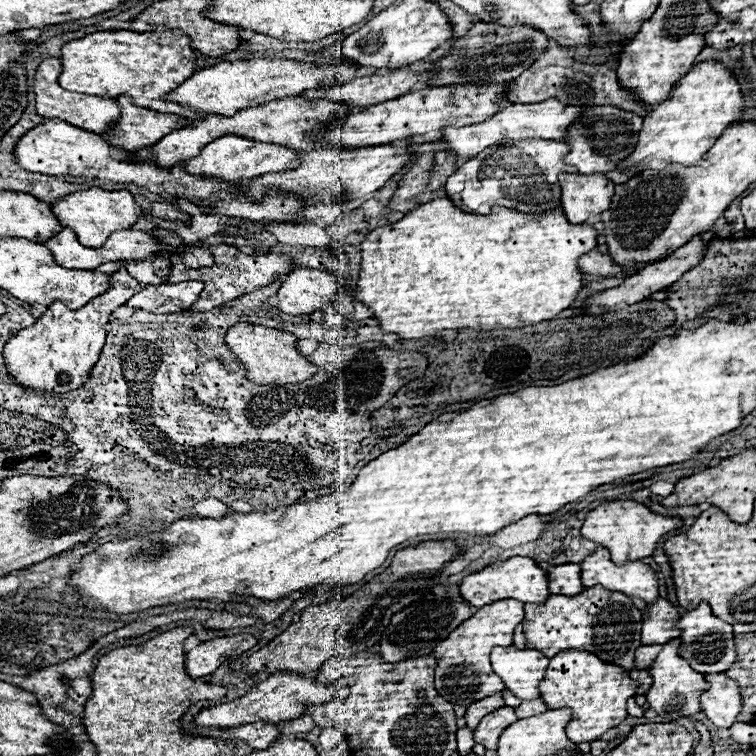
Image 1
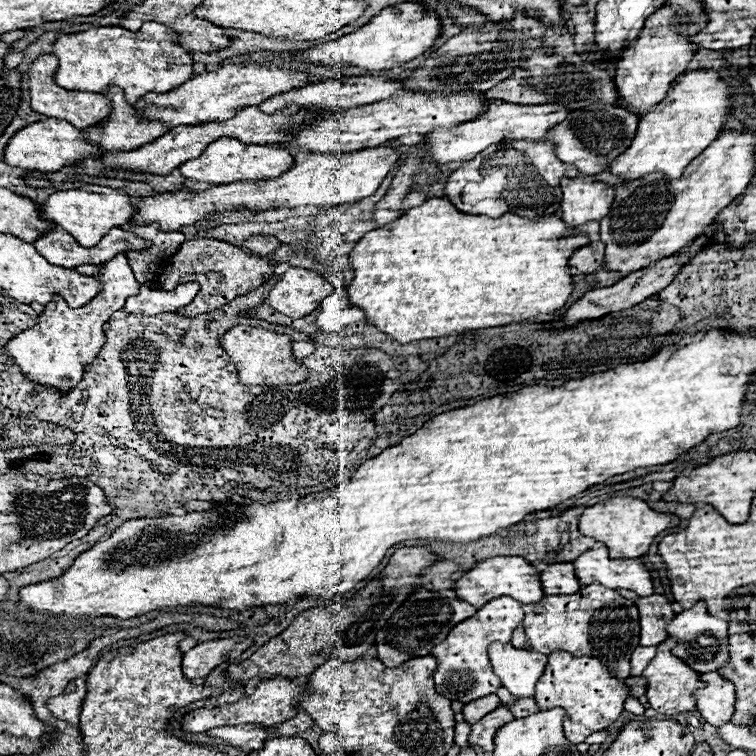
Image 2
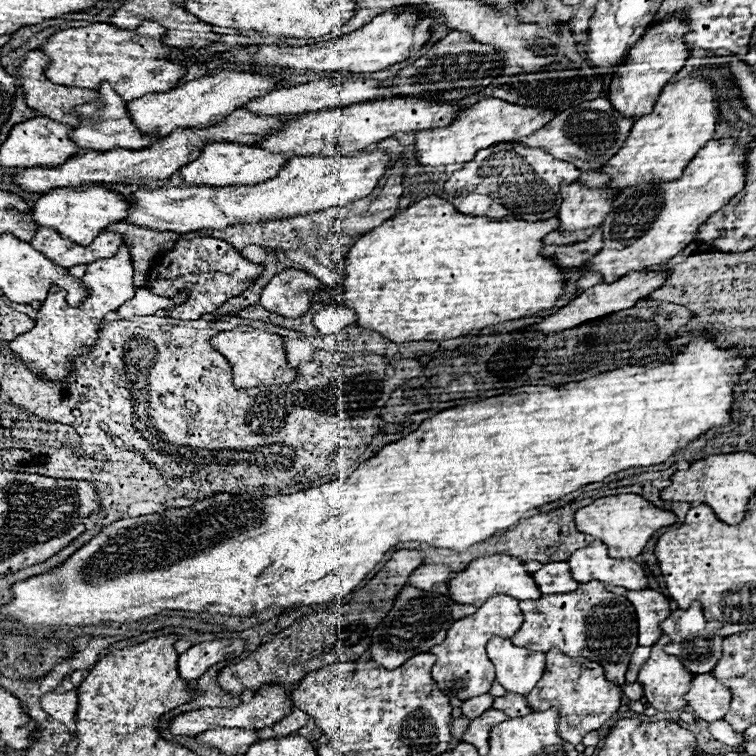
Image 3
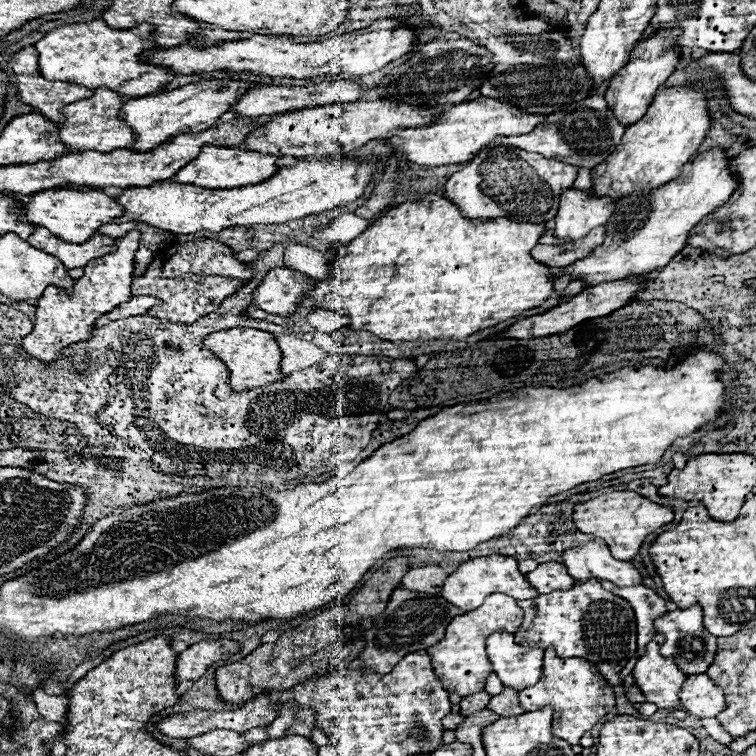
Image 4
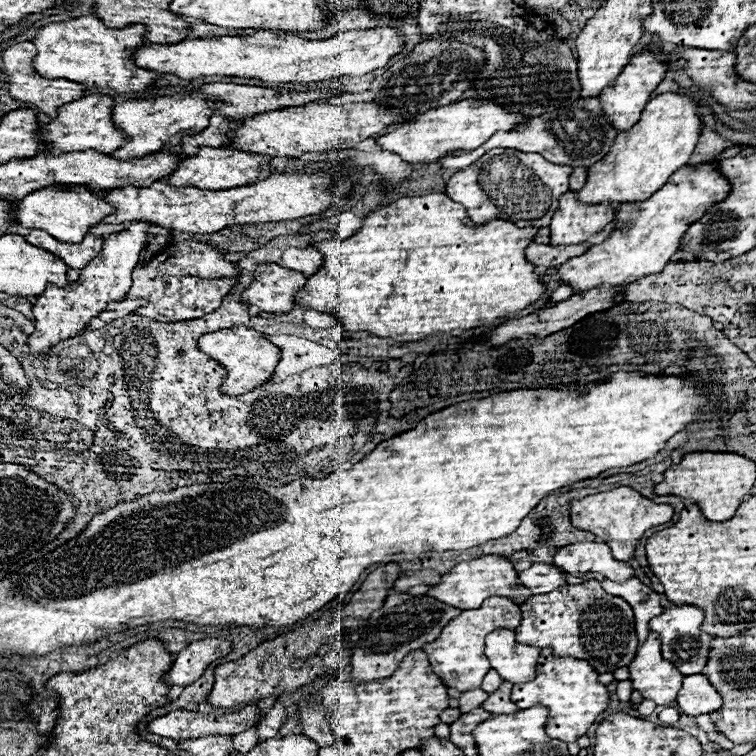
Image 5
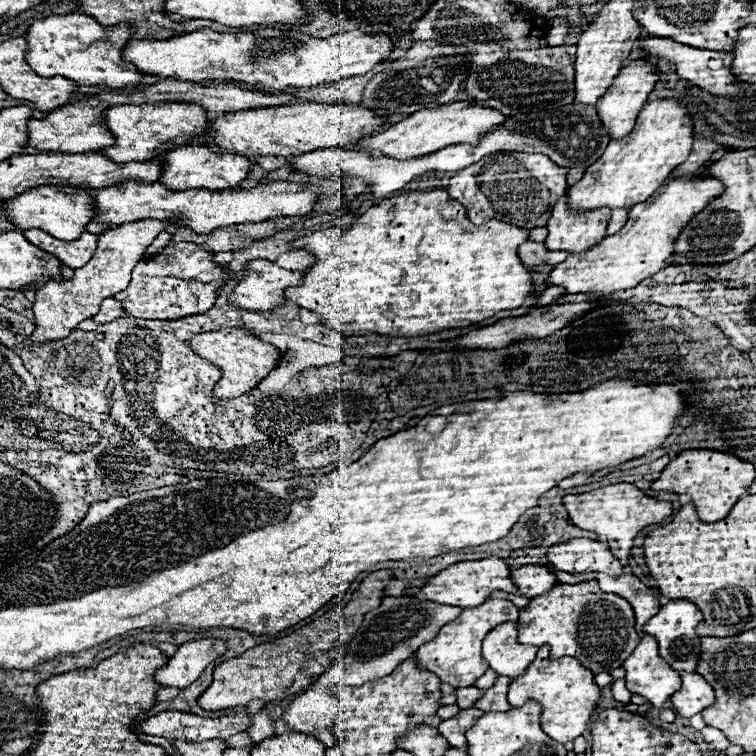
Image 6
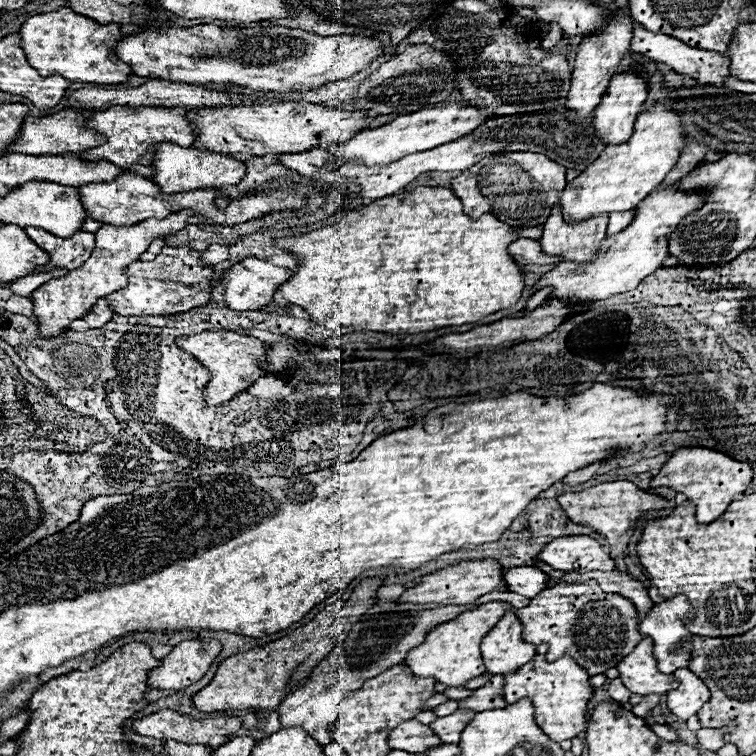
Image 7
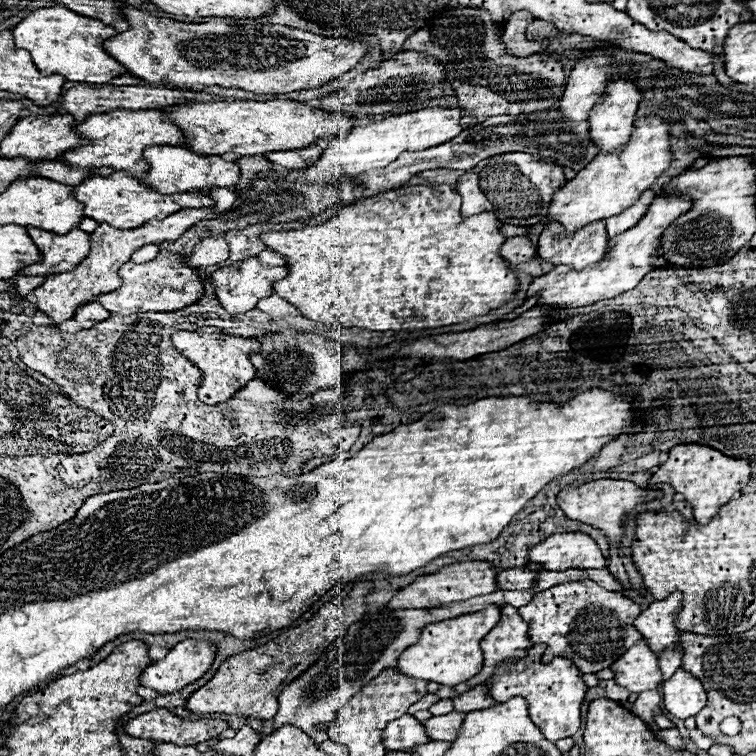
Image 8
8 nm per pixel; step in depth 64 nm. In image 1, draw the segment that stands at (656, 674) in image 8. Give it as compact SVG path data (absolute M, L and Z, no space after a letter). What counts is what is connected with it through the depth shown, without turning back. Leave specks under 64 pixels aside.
M678 638L666 642L664 648L660 650L658 658L654 660L652 668L648 670L648 672L652 674L652 678L654 678L654 682L652 682L650 690L646 692L646 700L648 700L648 704L650 704L660 716L664 716L668 722L674 722L674 720L678 720L678 718L682 718L682 716L686 718L686 716L692 716L692 714L696 714L696 712L702 712L702 710L700 710L700 700L698 700L698 696L708 688L706 680L704 680L704 674L694 672L694 670L690 668L690 664L686 664L686 660L682 660L682 658L678 656L678 644L680 644Z

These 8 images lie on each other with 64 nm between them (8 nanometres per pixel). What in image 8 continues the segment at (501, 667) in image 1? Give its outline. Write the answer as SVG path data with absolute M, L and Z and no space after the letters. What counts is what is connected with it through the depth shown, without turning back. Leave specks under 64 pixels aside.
M502 606L500 622L480 644L484 652L484 668L468 682L468 686L474 688L482 684L482 680L490 678L496 664L506 658L522 658L524 650L530 646L532 642L528 638L528 624L518 616L514 606Z

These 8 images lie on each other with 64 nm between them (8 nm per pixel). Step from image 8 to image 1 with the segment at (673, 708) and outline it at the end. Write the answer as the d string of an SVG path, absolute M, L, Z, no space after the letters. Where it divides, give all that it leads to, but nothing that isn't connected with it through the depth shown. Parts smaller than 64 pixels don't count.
M706 674L710 688L702 692L700 704L706 718L718 728L730 728L740 712L740 690L726 674Z

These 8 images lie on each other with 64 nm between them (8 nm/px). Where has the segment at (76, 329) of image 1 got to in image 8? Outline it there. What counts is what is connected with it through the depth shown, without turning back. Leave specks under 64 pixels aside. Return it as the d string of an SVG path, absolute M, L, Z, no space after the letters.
M212 188L202 194L210 196L218 204L212 208L184 208L182 212L176 212L174 216L168 216L166 220L152 220L150 224L146 224L142 228L130 228L130 230L118 230L118 228L112 228L110 224L102 222L90 234L90 254L74 270L46 276L42 286L38 286L34 290L36 308L42 310L52 320L52 324L70 320L76 312L76 306L90 302L98 294L118 290L118 286L120 286L118 268L130 260L134 250L148 246L148 244L162 244L164 240L178 240L190 226L198 224L198 220L208 220L210 216L220 216L220 214L236 208L236 200L240 198L238 190L228 190L228 188Z

